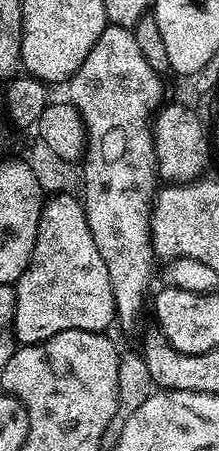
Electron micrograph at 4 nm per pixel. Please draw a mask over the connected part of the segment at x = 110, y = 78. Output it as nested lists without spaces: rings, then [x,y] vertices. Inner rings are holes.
[[[107,25],[99,41],[95,41],[91,53],[87,53],[87,61],[79,65],[67,84],[68,102],[82,115],[88,139],[83,158],[85,226],[91,237],[95,237],[95,249],[99,249],[99,257],[103,257],[107,265],[107,277],[111,277],[111,289],[115,297],[115,323],[118,328],[121,326],[125,335],[137,335],[141,330],[146,330],[145,311],[147,315],[147,300],[151,295],[149,282],[153,279],[155,256],[153,240],[149,238],[149,216],[155,188],[159,183],[151,118],[163,103],[161,79],[158,71],[147,65],[147,57],[143,57],[143,52],[139,50],[132,30]]]

